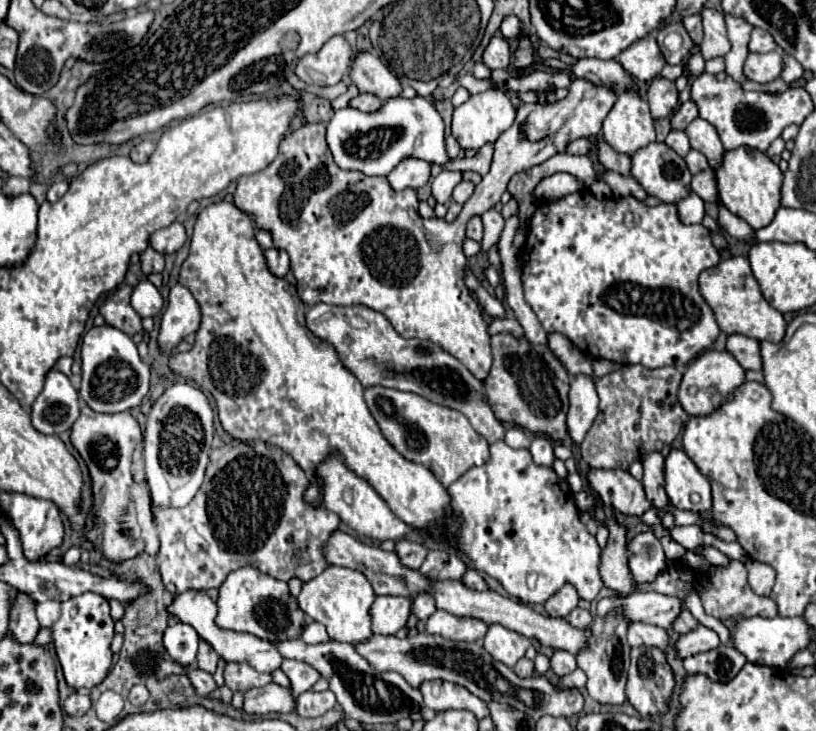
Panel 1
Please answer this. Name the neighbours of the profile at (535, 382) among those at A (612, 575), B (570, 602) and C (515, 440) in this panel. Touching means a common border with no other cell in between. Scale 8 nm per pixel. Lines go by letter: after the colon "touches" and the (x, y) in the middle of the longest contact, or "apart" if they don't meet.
A: apart
B: apart
C: touches (521, 427)

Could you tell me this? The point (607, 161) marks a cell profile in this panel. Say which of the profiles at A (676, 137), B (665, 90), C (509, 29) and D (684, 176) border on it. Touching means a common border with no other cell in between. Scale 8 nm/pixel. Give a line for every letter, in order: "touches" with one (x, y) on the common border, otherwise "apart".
A: apart
B: apart
C: apart
D: touches (629, 165)

